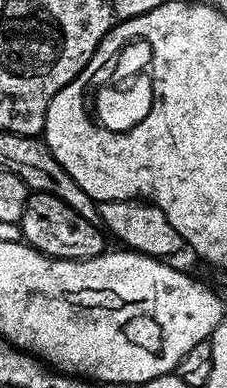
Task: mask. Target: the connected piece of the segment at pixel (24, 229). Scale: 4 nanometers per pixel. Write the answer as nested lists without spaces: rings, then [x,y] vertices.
[[[47,192],[30,193],[20,224],[22,239],[52,258],[87,260],[104,254],[107,250],[106,235],[98,223],[88,222],[86,218],[79,216],[79,212],[75,212],[75,208],[63,204],[59,196],[51,196]]]

